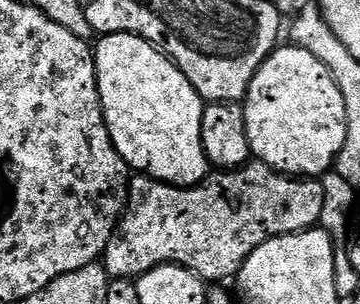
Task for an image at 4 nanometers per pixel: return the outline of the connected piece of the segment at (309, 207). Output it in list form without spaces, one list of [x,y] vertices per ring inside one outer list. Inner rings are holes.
[[[249,161],[243,167],[237,167],[234,171],[226,171],[223,173],[209,174],[208,178],[198,187],[173,187],[170,183],[159,183],[157,179],[149,179],[147,175],[139,173],[131,176],[128,184],[128,205],[124,209],[124,214],[119,223],[116,224],[116,232],[110,237],[110,241],[106,245],[102,262],[109,280],[114,279],[131,279],[145,275],[150,269],[160,267],[164,263],[175,263],[178,267],[184,267],[187,271],[193,271],[195,275],[200,276],[205,281],[224,281],[220,279],[235,280],[236,274],[242,269],[242,265],[246,261],[246,257],[250,257],[250,253],[254,253],[254,249],[258,249],[258,245],[262,245],[266,241],[270,241],[274,237],[282,237],[283,235],[293,235],[299,231],[313,230],[319,224],[322,217],[322,204],[326,201],[326,193],[324,192],[324,184],[316,177],[293,177],[291,175],[282,175],[272,167],[267,167],[265,163],[259,161]]]

